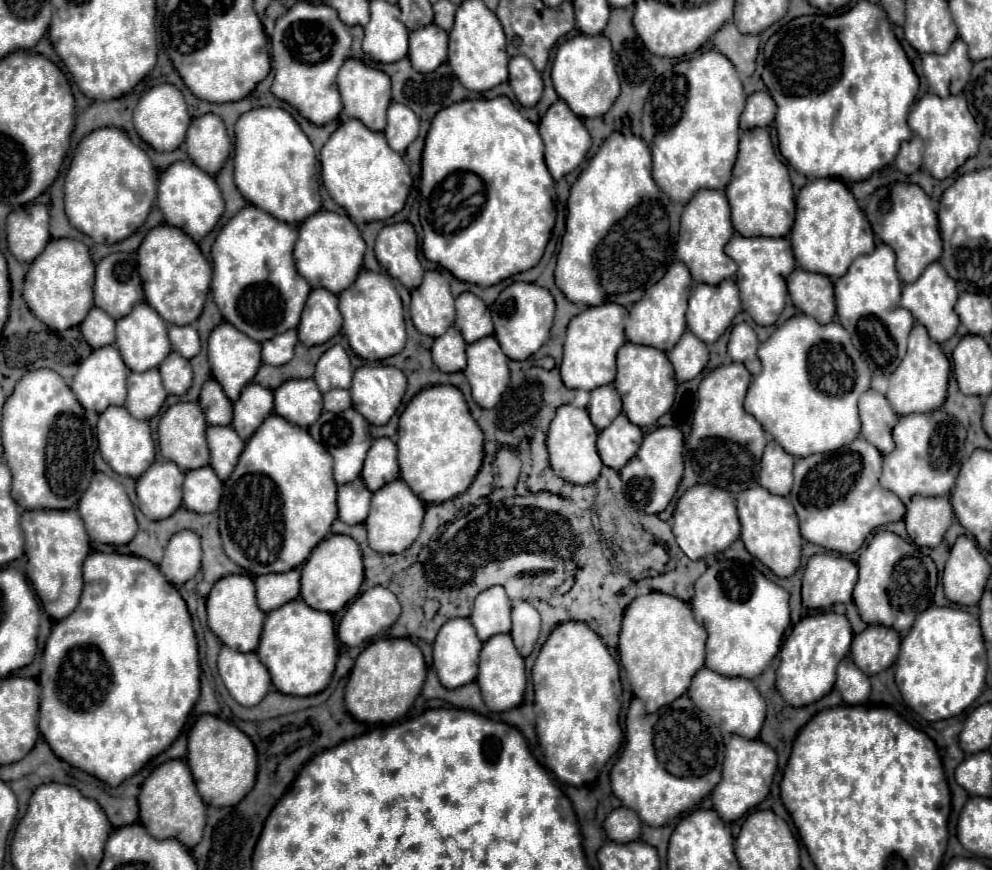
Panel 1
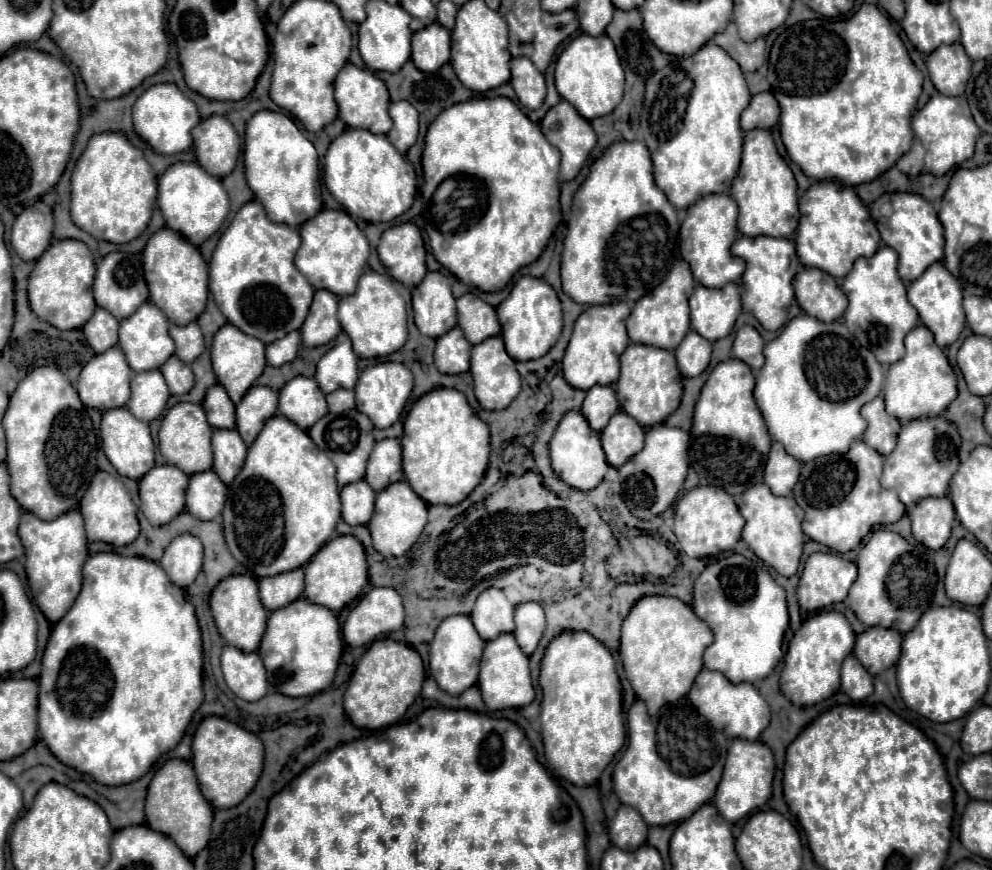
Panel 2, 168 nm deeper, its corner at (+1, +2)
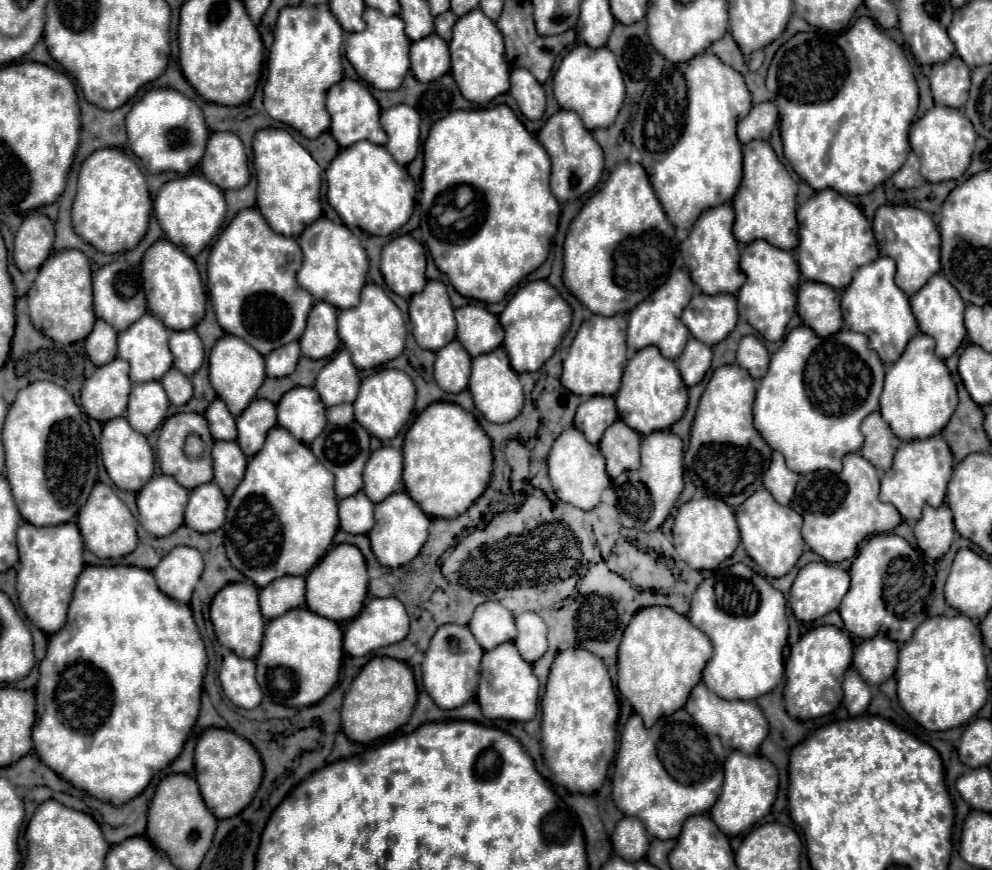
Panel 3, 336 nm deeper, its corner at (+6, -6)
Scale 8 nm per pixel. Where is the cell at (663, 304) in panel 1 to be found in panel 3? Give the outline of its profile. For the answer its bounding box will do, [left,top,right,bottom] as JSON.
[626,270,694,360]

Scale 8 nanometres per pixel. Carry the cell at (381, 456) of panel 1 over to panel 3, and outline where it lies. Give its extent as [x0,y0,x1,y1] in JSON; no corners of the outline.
[364,446,402,504]

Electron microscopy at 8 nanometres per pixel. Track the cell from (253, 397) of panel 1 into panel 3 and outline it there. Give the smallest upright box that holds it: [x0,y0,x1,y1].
[236,398,276,458]

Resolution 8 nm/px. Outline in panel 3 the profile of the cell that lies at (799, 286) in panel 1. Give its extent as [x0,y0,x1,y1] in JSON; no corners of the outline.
[796,282,842,336]

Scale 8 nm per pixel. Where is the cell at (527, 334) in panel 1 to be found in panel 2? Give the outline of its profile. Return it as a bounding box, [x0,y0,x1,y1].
[497,276,563,360]

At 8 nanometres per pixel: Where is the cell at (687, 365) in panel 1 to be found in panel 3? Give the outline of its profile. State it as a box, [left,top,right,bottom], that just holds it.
[676,338,712,386]

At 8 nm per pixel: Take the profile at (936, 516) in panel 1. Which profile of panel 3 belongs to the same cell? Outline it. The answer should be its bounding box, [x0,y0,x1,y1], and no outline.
[914,504,954,560]

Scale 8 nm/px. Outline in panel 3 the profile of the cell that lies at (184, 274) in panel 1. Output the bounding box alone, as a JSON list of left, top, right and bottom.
[142,240,206,330]

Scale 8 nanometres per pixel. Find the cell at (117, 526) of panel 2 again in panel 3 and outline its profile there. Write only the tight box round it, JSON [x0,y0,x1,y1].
[78,482,136,558]

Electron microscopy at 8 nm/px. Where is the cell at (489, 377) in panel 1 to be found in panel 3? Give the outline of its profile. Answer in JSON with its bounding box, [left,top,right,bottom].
[468,348,524,422]

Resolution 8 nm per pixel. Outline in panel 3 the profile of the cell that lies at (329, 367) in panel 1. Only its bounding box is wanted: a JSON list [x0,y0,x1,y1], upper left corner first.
[316,348,360,406]

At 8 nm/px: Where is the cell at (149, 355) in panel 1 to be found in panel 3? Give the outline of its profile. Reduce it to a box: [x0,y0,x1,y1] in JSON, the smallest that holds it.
[118,314,172,384]

